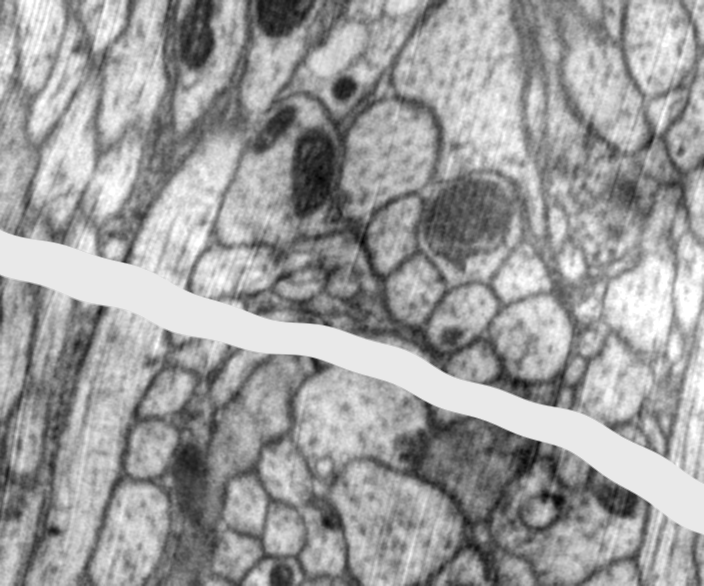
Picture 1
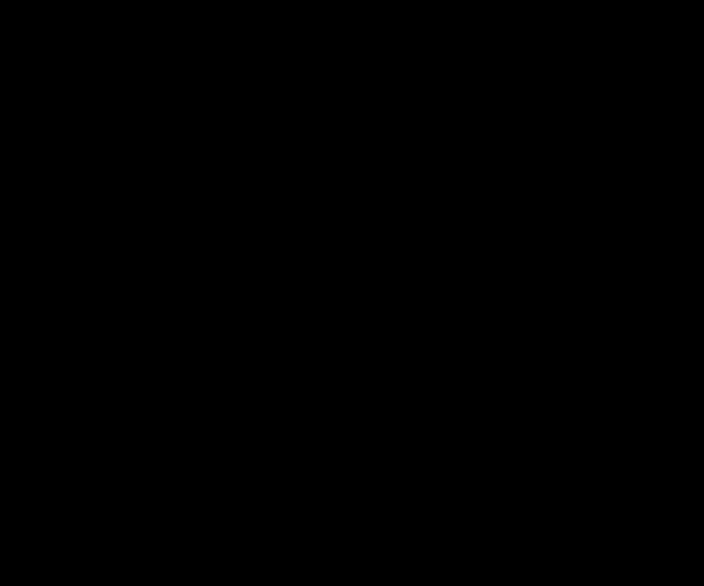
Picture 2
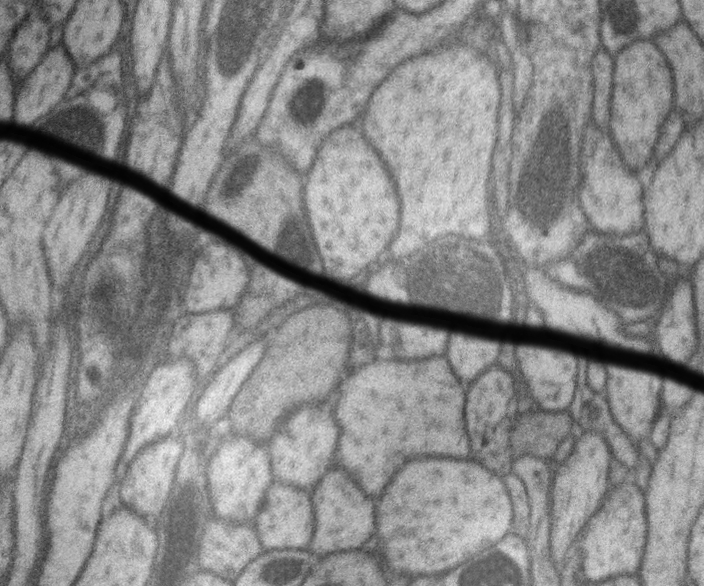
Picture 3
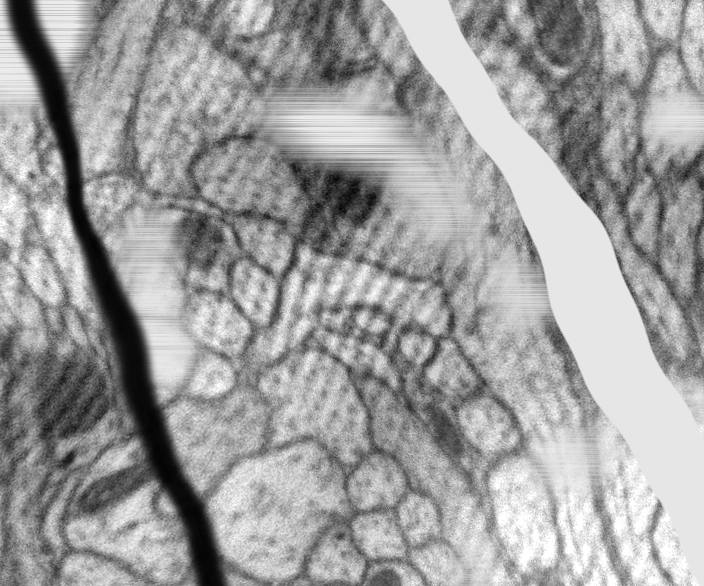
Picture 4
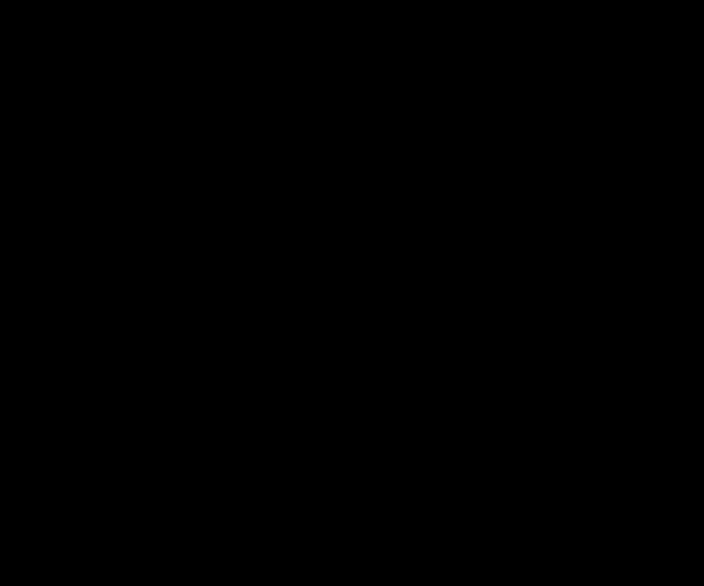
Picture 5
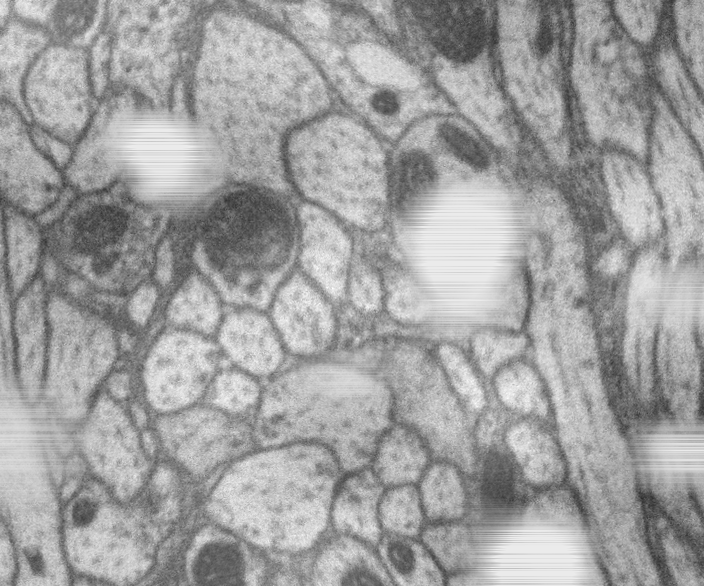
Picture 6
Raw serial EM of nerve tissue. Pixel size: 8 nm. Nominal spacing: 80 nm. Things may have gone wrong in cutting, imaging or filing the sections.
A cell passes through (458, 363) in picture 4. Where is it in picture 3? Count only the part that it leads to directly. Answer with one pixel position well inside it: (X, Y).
(171, 385)

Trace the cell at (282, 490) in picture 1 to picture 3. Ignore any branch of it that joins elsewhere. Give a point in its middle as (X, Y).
(303, 450)

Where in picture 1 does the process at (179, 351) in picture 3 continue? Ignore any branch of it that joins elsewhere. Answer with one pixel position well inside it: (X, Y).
(205, 354)

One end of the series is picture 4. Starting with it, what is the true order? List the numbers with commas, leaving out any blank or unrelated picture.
4, 1, 6, 3

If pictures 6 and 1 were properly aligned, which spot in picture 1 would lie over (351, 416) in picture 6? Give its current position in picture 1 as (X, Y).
(336, 427)

